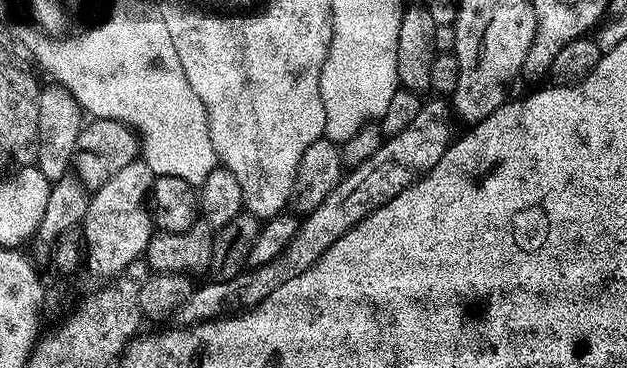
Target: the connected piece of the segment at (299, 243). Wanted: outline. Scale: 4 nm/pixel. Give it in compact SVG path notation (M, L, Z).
M434 97L431 100L431 103L423 102L420 113L416 113L412 122L406 128L400 129L400 133L389 136L382 147L376 149L376 153L372 153L368 161L364 161L364 165L347 170L343 174L336 189L332 189L332 193L328 193L328 197L324 197L324 201L320 201L316 209L304 216L292 241L288 241L286 248L276 257L272 257L272 261L241 271L239 275L232 277L232 281L206 281L203 287L195 286L190 300L182 307L181 318L186 318L183 319L186 321L209 321L219 317L230 317L243 309L256 306L260 301L264 301L264 297L276 293L280 285L292 281L292 277L300 277L304 269L312 269L312 265L320 261L328 245L344 237L344 233L348 233L352 225L368 217L380 205L392 201L396 193L408 189L417 179L424 178L438 164L440 157L444 157L447 147L452 142L451 108L447 104L445 107L441 98Z

